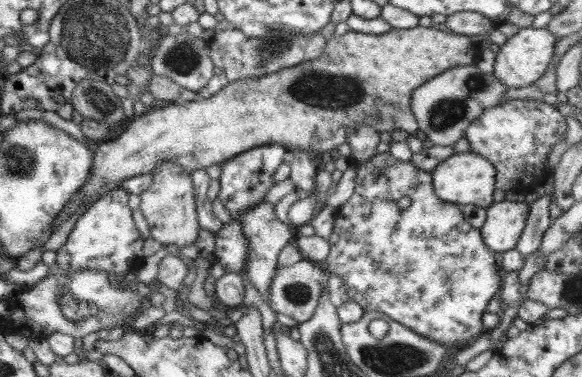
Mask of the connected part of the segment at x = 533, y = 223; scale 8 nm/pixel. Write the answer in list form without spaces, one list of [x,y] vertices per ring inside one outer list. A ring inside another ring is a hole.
[[[544,195],[534,200],[534,203],[529,206],[529,215],[524,230],[515,246],[520,254],[524,256],[532,254],[541,245],[543,234],[553,221],[549,215],[550,202],[552,202],[550,196]]]

